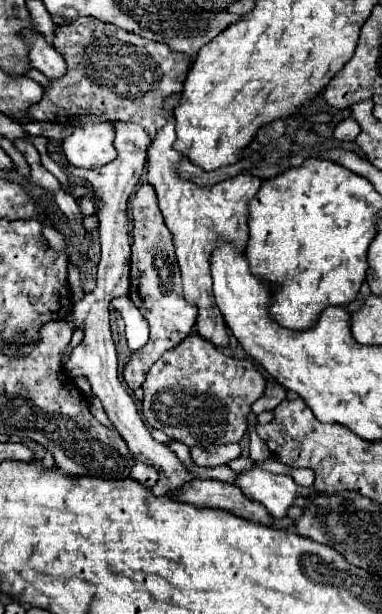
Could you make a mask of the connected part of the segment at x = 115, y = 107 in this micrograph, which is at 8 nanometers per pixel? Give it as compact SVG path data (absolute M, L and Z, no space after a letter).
M79 17L69 25L55 29L55 49L67 61L67 73L61 79L51 81L49 89L43 93L43 99L35 103L29 115L35 121L49 121L59 125L83 125L93 121L131 121L141 125L153 143L157 129L165 125L165 97L173 97L173 93L181 93L185 81L185 55L171 51L163 43L155 43L123 31L115 25L97 21L95 17Z

